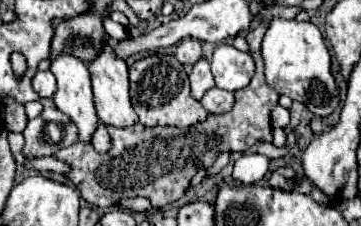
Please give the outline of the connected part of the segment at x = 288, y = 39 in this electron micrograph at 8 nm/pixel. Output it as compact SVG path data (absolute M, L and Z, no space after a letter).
M273 19L263 37L261 47L265 59L265 79L277 93L303 103L315 117L329 117L341 103L339 85L331 73L331 55L313 23L299 23L287 19Z

